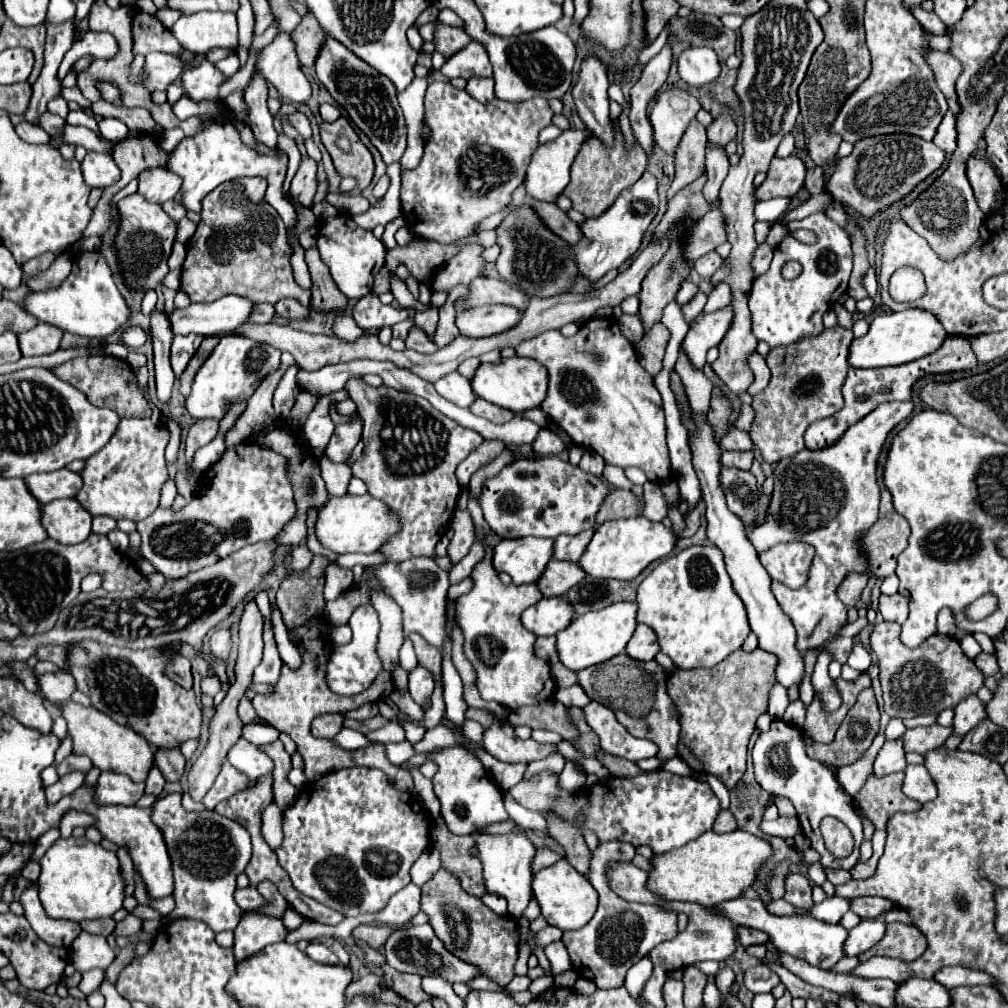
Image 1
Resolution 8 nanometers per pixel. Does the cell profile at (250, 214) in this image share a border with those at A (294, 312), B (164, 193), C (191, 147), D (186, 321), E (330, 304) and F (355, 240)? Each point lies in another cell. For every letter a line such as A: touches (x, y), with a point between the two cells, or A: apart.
A: touches (294, 298)
B: apart
C: touches (264, 195)
D: touches (223, 296)
E: touches (310, 297)
F: apart

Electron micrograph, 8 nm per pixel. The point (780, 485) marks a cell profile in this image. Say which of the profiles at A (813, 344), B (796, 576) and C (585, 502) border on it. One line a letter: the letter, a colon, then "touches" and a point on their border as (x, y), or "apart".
A: touches (789, 457)
B: touches (809, 566)
C: apart

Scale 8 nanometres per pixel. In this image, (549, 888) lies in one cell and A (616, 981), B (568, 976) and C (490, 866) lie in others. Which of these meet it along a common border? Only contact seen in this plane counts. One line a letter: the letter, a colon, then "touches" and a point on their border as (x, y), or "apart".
A: touches (596, 907)
B: apart
C: touches (531, 885)

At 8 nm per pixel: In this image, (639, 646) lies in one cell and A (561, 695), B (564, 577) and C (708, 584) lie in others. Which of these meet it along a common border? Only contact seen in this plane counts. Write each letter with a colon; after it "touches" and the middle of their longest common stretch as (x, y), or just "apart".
A: apart
B: apart
C: touches (653, 631)

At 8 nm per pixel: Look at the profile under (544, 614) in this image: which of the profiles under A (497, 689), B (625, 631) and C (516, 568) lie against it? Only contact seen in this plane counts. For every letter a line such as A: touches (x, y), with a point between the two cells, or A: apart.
A: touches (521, 620)
B: touches (565, 627)
C: apart

